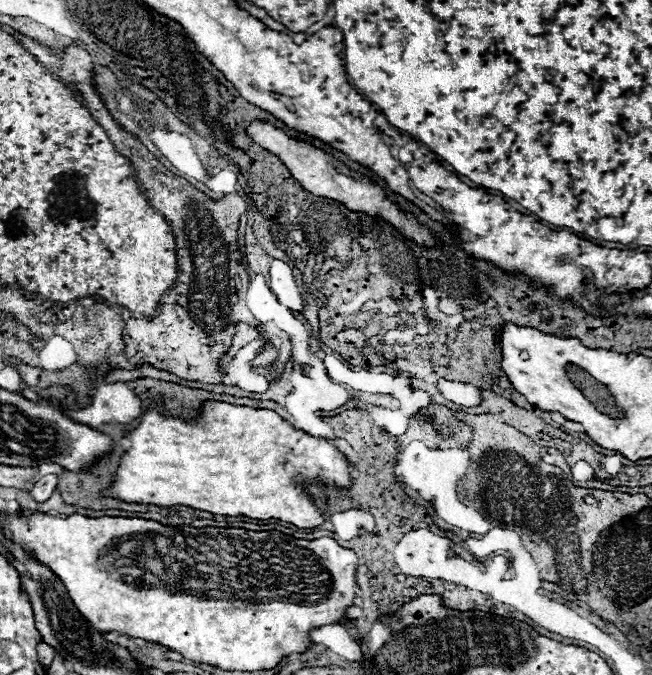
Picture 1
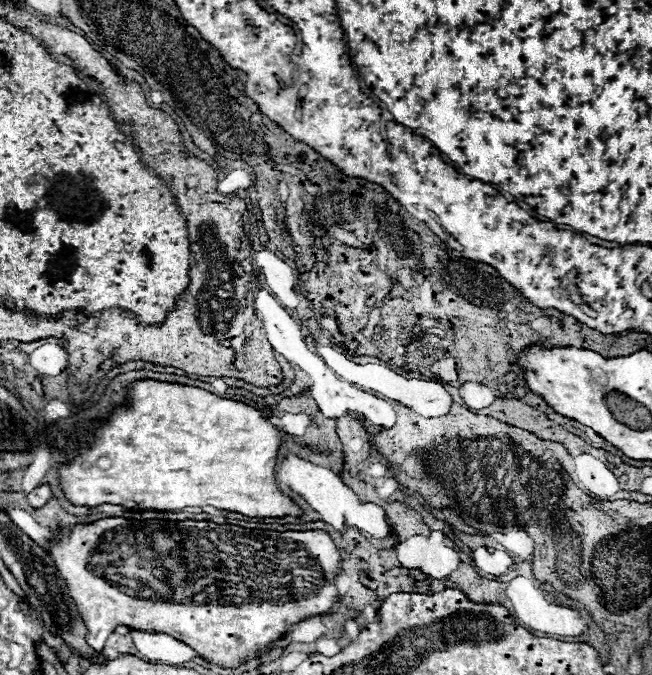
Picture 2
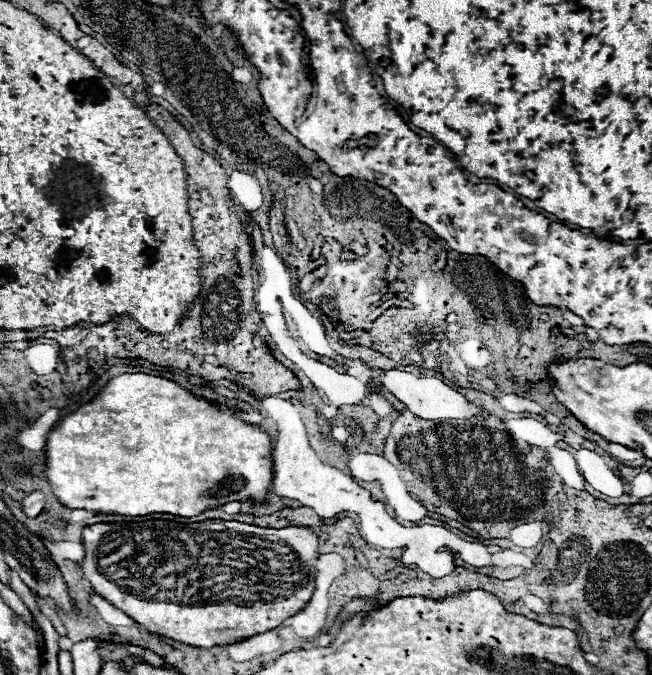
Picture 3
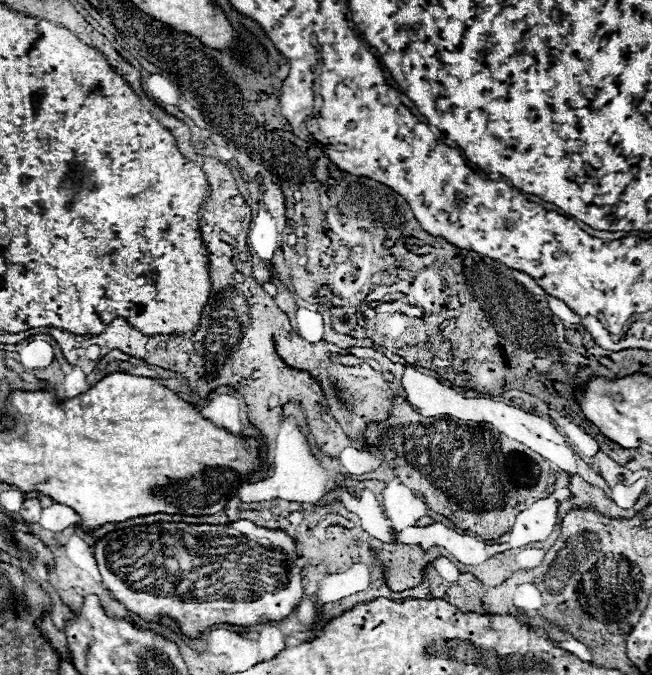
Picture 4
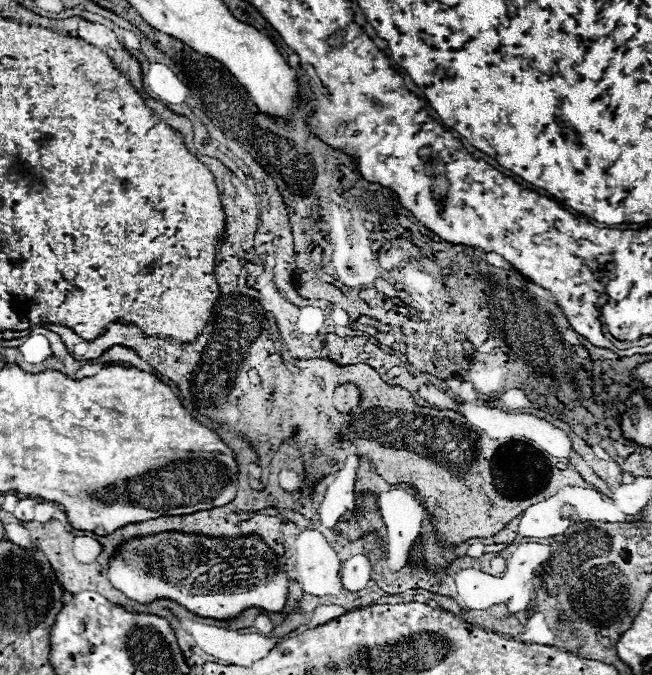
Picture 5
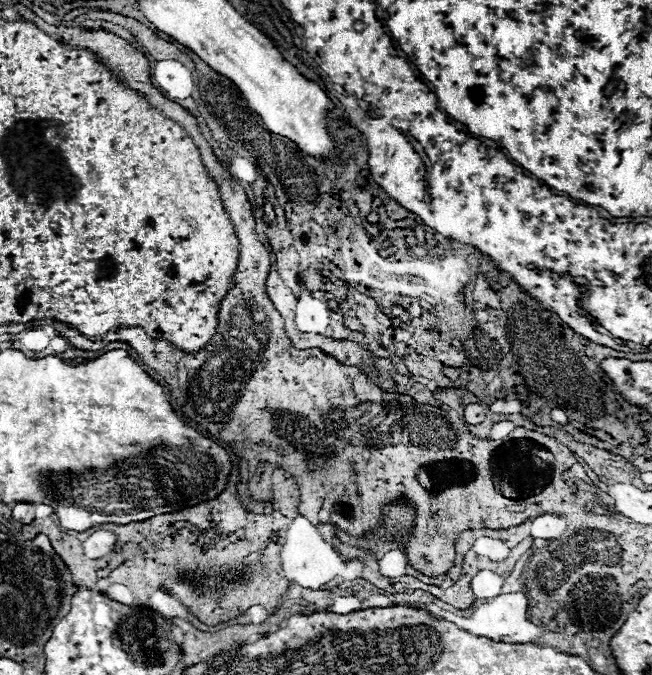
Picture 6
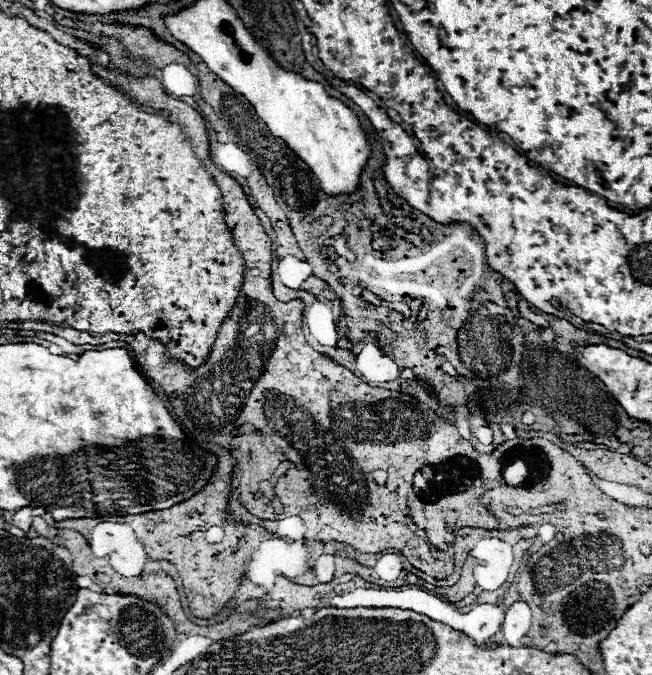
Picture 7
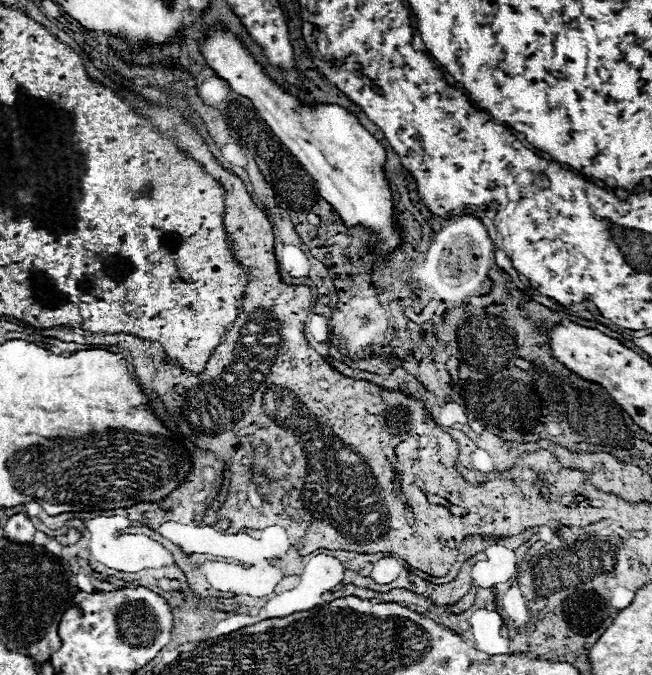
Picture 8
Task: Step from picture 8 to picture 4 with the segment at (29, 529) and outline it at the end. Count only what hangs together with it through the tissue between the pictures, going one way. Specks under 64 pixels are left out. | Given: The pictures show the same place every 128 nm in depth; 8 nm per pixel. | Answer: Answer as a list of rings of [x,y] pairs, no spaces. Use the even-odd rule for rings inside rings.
[[[28,498],[28,500],[24,500],[24,504],[22,504],[22,508],[20,508],[20,516],[22,516],[22,520],[26,520],[26,522],[38,522],[40,512],[42,512],[42,504],[40,504],[38,498]]]

